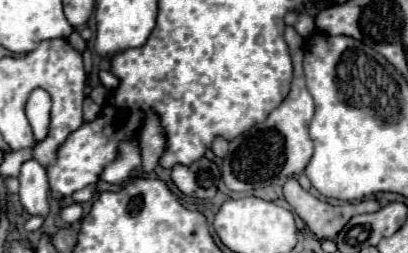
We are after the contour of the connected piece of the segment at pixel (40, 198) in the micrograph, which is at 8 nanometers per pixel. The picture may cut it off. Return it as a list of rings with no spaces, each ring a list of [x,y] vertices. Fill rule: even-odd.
[[[25,161],[19,173],[19,199],[31,215],[47,215],[47,171],[37,161]]]

